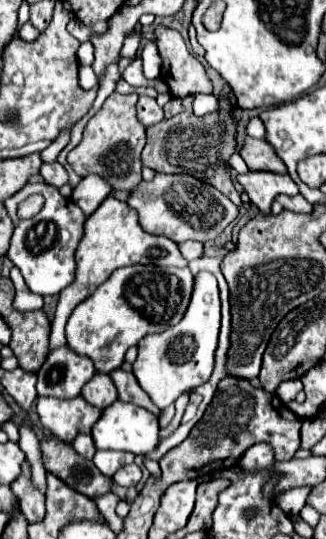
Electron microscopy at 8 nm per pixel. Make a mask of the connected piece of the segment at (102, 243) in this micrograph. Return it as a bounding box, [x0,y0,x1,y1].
[50,196,188,348]

